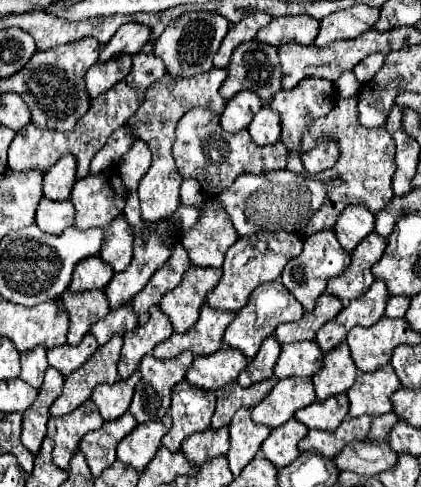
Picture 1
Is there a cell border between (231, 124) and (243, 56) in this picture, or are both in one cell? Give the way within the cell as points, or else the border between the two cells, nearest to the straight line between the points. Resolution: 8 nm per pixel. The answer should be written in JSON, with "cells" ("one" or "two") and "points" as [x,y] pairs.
{"cells":"two","points":[[226,101],[243,90],[252,90],[265,104]]}

